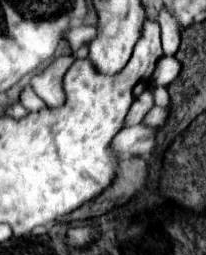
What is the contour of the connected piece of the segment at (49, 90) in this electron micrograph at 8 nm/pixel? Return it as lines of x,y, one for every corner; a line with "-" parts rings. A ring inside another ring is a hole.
61,56
49,68
45,68
41,74
33,76
31,86
33,86
35,94
47,104
47,108
63,106
63,102
65,102
63,76
71,64
73,64
73,56

